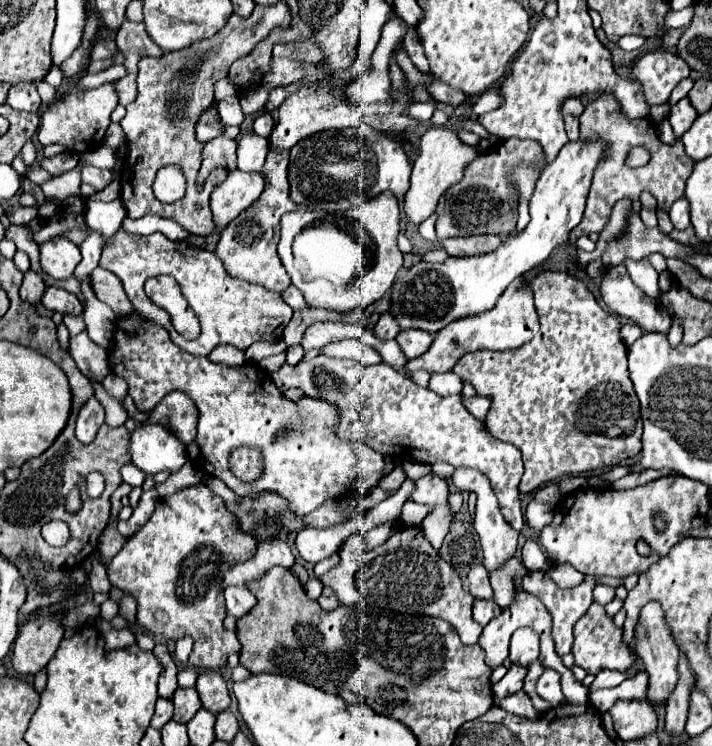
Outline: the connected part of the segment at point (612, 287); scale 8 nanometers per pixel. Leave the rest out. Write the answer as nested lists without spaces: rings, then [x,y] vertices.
[[[625,264],[605,270],[599,292],[611,312],[631,320],[645,332],[669,332],[671,316],[661,308],[657,300],[651,300],[633,284]]]

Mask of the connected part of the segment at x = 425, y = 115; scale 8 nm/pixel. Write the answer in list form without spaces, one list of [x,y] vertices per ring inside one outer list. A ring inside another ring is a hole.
[[[415,102],[409,106],[408,114],[420,122],[427,121],[433,115],[435,108],[435,104],[432,102]]]

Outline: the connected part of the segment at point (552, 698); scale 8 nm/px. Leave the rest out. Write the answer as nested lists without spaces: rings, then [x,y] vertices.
[[[547,668],[547,670],[541,674],[541,678],[539,678],[539,682],[537,682],[537,694],[539,694],[543,700],[547,700],[553,708],[565,704],[565,696],[563,696],[561,686],[559,686],[559,674],[557,674],[555,670]]]

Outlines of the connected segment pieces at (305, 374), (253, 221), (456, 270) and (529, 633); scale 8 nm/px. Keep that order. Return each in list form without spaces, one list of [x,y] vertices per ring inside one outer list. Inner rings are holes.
[[[331,356],[303,360],[297,366],[285,364],[273,372],[273,382],[281,392],[299,388],[309,398],[337,406],[337,422],[333,430],[341,440],[363,442],[383,456],[409,456],[411,460],[425,464],[449,462],[453,466],[479,470],[489,478],[507,524],[521,532],[523,513],[518,486],[523,464],[519,450],[487,434],[485,424],[475,420],[475,416],[463,408],[459,394],[443,398],[429,388],[417,386],[405,376],[399,376],[399,372],[387,368],[387,364],[365,368],[353,360]]]
[[[271,148],[265,160],[265,166],[261,174],[267,178],[269,186],[263,190],[261,198],[251,204],[247,210],[243,210],[223,232],[217,242],[215,254],[223,260],[227,272],[235,278],[261,284],[273,292],[283,292],[291,280],[281,264],[281,258],[277,254],[277,242],[279,242],[279,220],[283,214],[299,210],[299,206],[289,198],[289,180],[287,180],[287,164],[289,164],[289,152],[287,150],[275,150]]]
[[[567,142],[559,156],[543,170],[541,178],[537,180],[535,192],[529,200],[529,224],[525,230],[509,234],[497,250],[467,258],[447,258],[441,264],[417,262],[413,268],[409,268],[405,278],[393,284],[391,290],[391,314],[399,326],[403,330],[419,328],[433,334],[457,318],[491,310],[497,298],[515,278],[543,264],[557,246],[569,240],[569,232],[583,218],[591,176],[603,158],[605,148],[607,146],[603,142]]]
[[[519,628],[511,638],[511,662],[529,666],[539,656],[539,636],[531,628]]]

